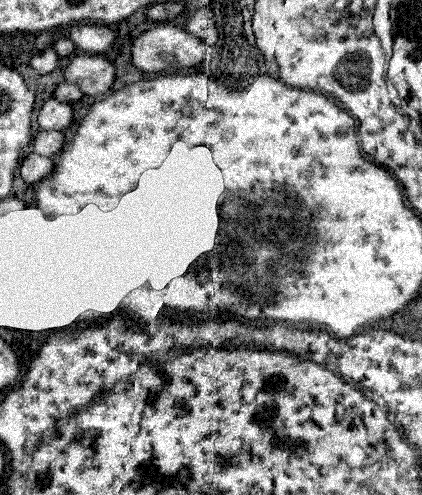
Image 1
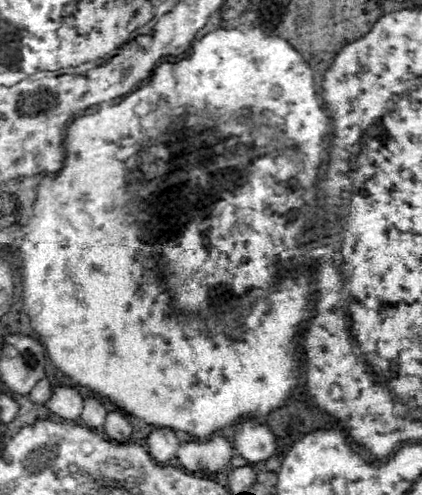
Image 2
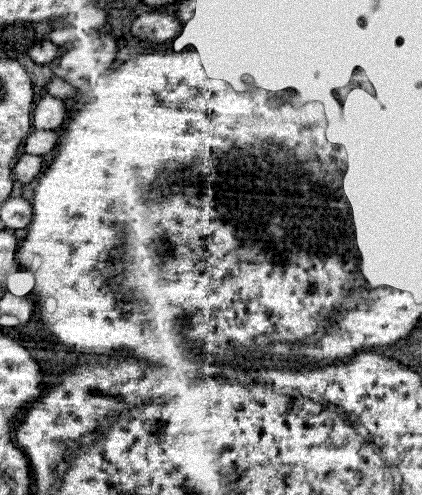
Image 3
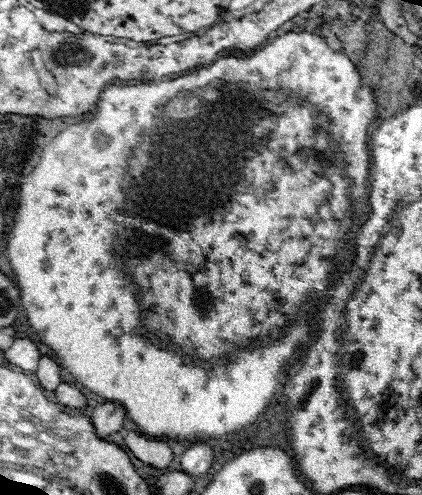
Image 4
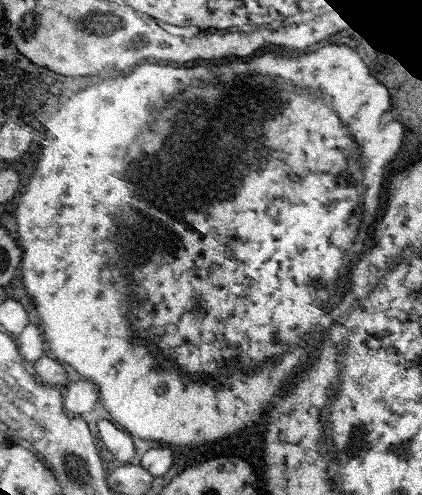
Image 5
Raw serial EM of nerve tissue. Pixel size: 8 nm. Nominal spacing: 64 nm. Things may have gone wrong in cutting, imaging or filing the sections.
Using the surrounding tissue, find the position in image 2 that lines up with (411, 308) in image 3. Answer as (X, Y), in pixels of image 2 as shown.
(284, 49)

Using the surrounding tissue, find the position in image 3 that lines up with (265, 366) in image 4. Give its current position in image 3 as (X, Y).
(119, 344)

